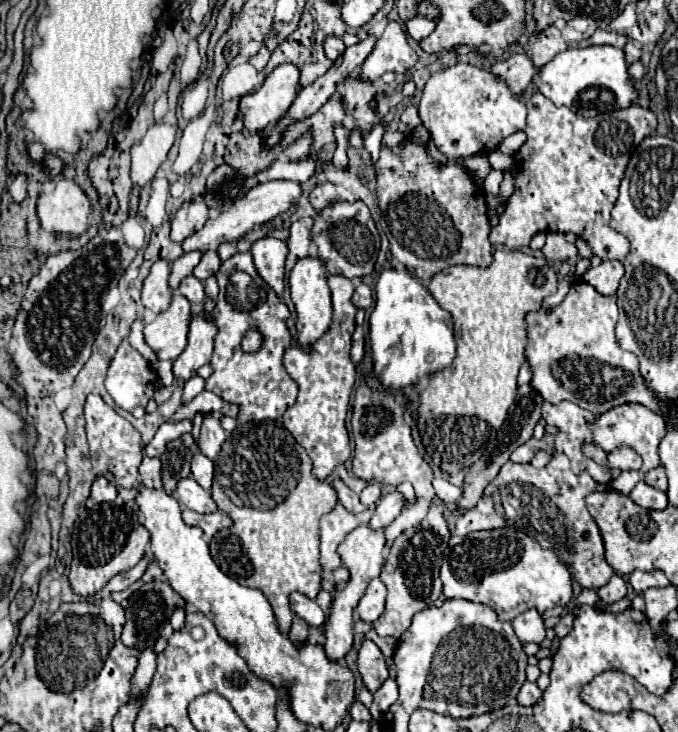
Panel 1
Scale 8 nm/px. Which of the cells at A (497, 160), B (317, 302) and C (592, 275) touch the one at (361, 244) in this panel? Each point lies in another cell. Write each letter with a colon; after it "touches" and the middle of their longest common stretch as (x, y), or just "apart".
A: apart
B: touches (322, 264)
C: apart

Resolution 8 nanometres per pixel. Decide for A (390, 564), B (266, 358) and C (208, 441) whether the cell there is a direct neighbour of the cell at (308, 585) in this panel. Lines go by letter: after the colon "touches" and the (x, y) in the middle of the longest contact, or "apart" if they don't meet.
A: apart
B: touches (260, 420)
C: touches (220, 448)

